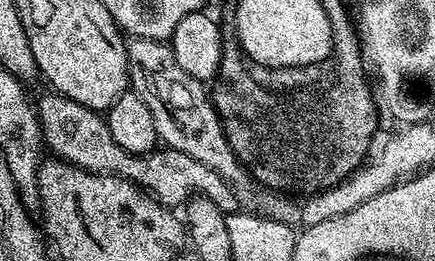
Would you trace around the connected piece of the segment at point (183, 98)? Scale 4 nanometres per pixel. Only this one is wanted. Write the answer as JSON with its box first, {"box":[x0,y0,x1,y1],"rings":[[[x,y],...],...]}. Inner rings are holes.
{"box":[126,37,254,196],"rings":[[[129,37],[127,43],[126,60],[128,61],[130,90],[131,93],[137,94],[144,101],[146,108],[150,108],[150,116],[154,116],[157,139],[167,149],[186,152],[186,156],[193,157],[194,160],[200,161],[206,168],[213,169],[218,176],[228,182],[228,185],[237,195],[242,196],[242,194],[248,193],[252,186],[254,187],[254,179],[232,155],[232,149],[224,135],[220,117],[216,115],[216,110],[212,106],[212,99],[205,83],[199,82],[197,78],[190,76],[190,72],[184,71],[178,65],[178,60],[174,60],[174,52],[167,41],[155,42],[145,38]]]}

